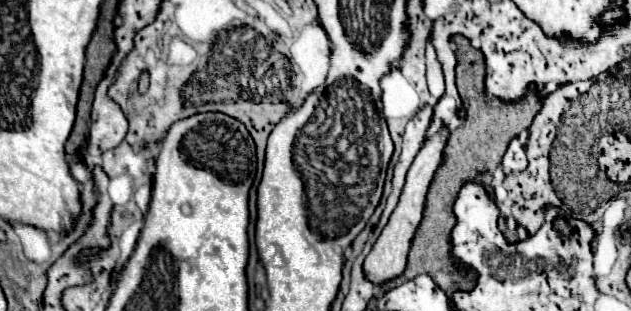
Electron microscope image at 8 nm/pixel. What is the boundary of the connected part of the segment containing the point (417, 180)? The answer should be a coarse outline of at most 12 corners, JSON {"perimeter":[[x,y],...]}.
{"perimeter":[[439,129],[407,171],[393,215],[365,257],[383,285],[405,271],[425,197],[443,161]]}

